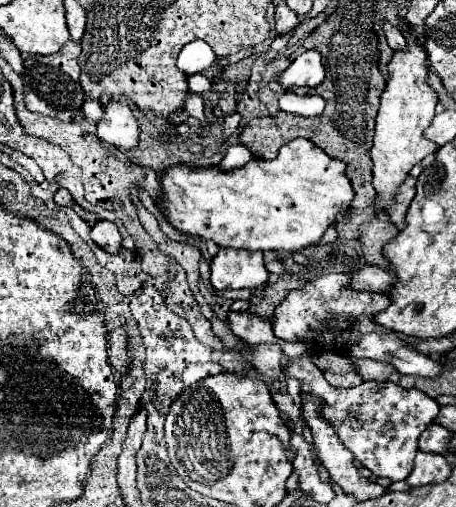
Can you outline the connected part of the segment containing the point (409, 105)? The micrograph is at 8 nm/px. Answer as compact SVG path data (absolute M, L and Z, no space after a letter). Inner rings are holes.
M402 21L402 33L406 37L406 51L394 51L388 63L388 81L380 97L380 111L376 117L374 147L370 157L374 161L374 189L378 191L378 205L384 209L394 203L398 187L408 177L410 169L420 163L426 155L436 153L438 145L424 137L424 129L432 123L438 93L428 85L428 55L418 37L412 37L410 25Z

